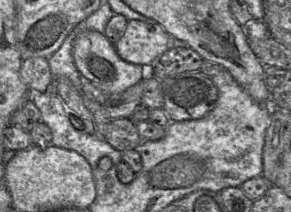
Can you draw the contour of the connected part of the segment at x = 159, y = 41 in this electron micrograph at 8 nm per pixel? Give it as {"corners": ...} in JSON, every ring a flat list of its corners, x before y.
{"corners":[[129,20,114,47,122,60,151,67,158,56,171,48,171,37,158,23]]}

